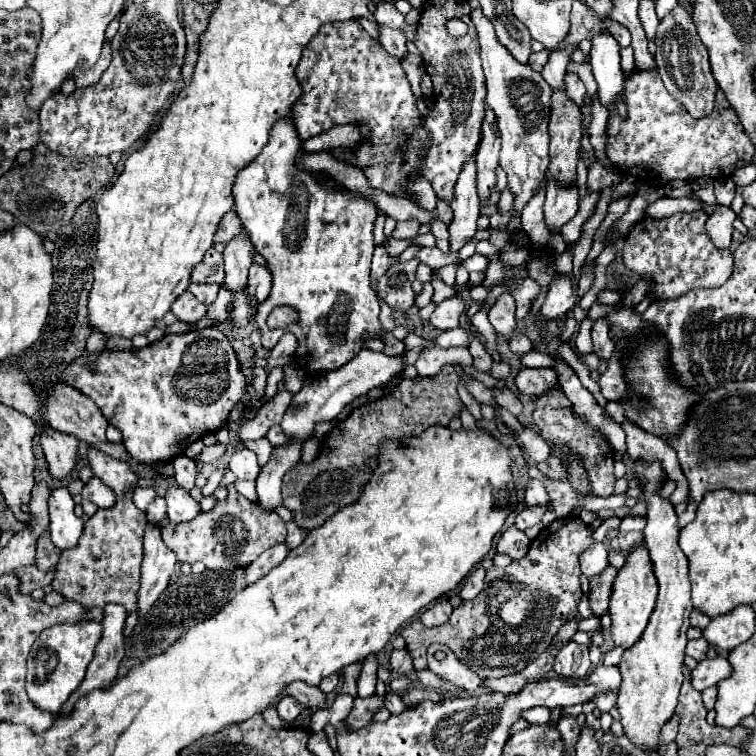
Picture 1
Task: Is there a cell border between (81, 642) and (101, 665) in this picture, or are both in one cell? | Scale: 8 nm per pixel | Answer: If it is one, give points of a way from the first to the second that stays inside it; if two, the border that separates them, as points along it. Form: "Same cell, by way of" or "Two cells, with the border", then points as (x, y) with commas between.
Two cells, with the border (58, 716), (63, 703), (69, 699), (85, 680), (88, 666), (95, 656), (95, 649), (102, 639), (102, 622)

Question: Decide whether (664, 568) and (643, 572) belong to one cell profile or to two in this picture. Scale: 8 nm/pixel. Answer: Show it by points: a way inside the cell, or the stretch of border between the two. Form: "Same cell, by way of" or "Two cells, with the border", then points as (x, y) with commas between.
Two cells, with the border (625, 649), (632, 647), (639, 640), (645, 627), (649, 624), (659, 592), (659, 582), (657, 581), (653, 562), (644, 540)

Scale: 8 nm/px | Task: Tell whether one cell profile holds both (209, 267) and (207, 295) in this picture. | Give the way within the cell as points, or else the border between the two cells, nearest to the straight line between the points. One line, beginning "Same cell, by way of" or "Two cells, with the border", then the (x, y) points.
Two cells, with the border (190, 282), (198, 284), (215, 282), (220, 284)

